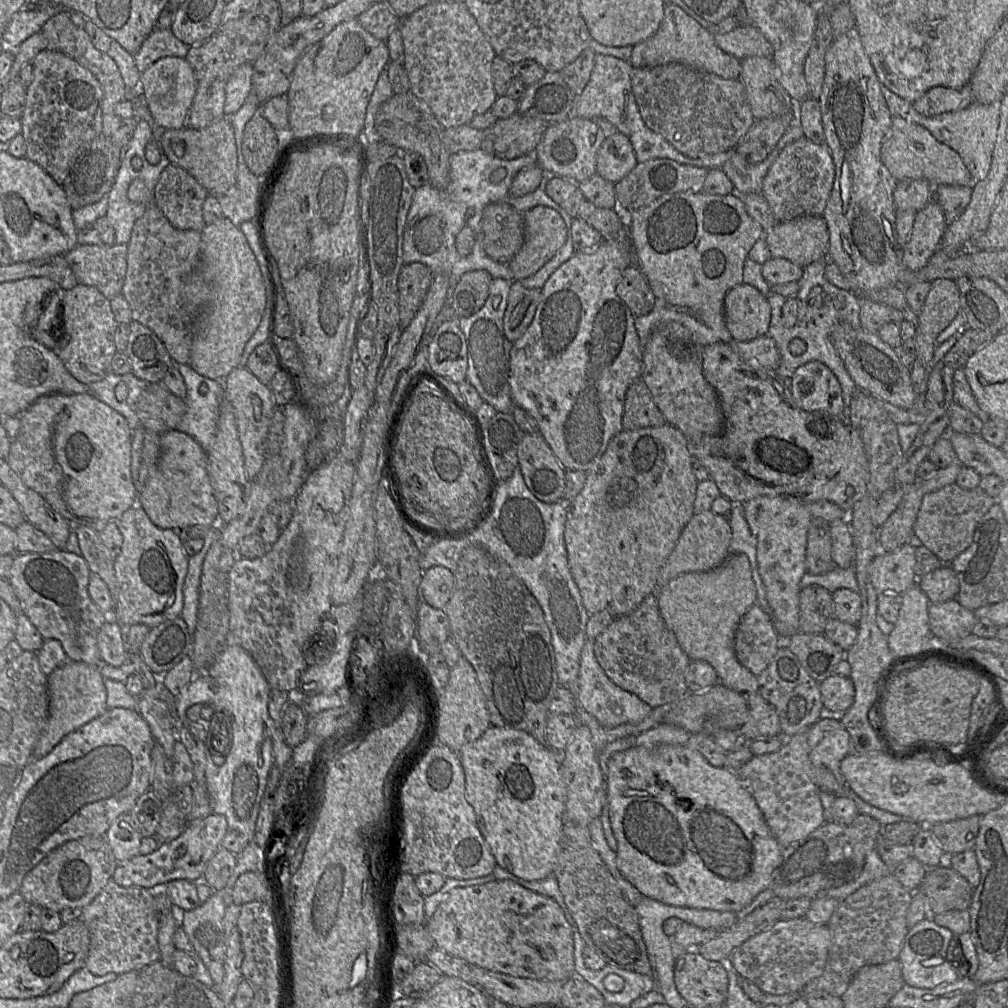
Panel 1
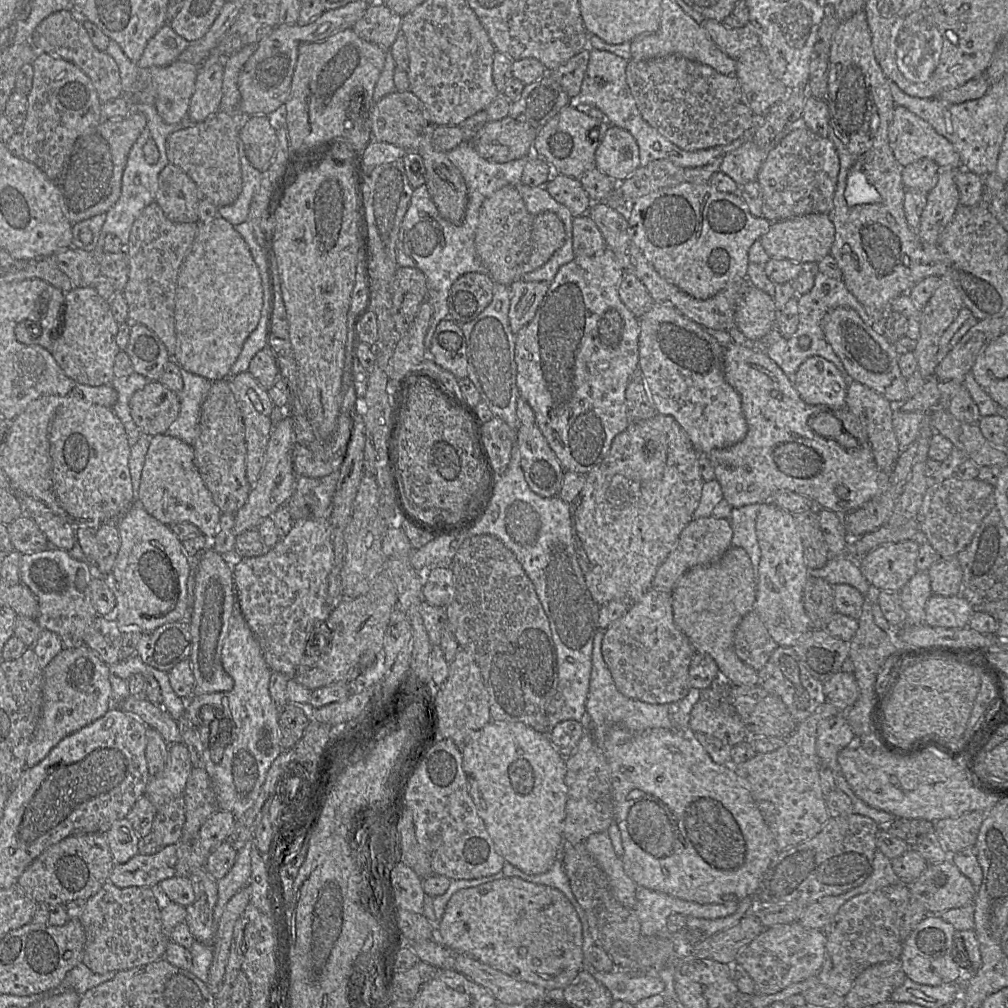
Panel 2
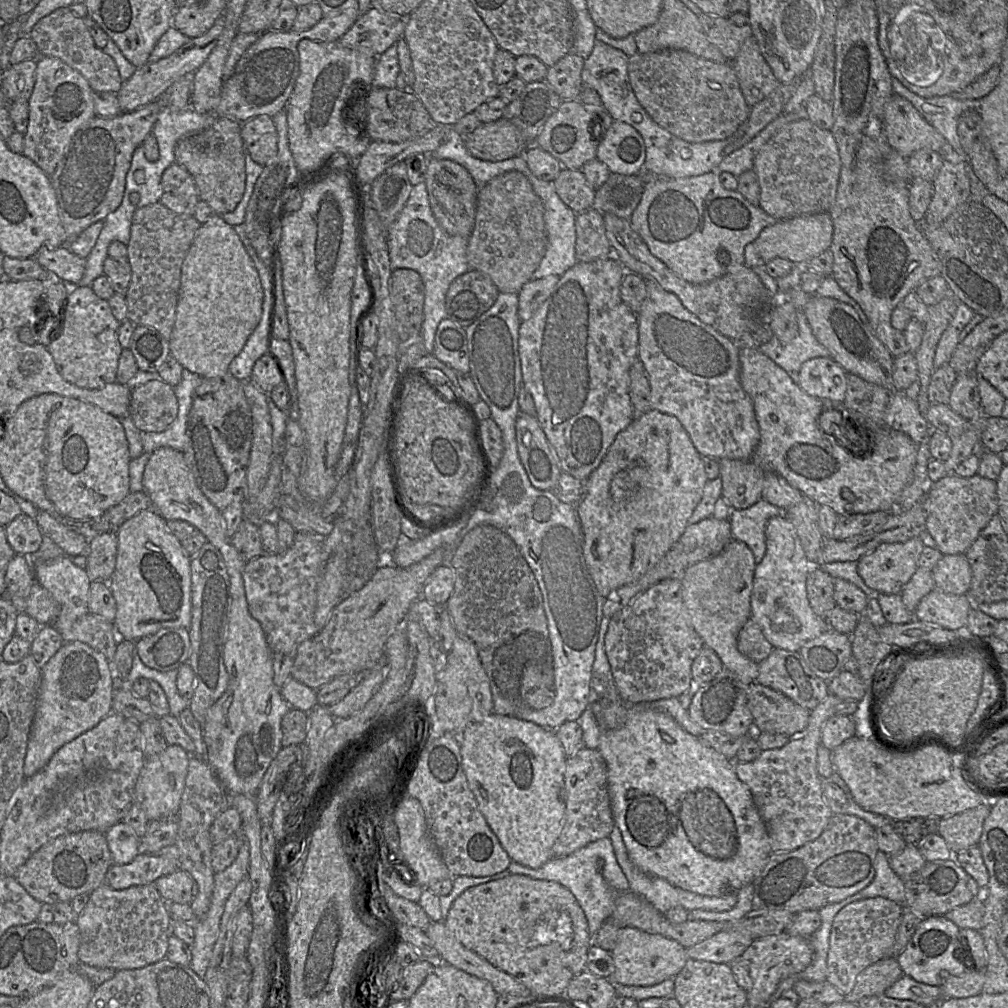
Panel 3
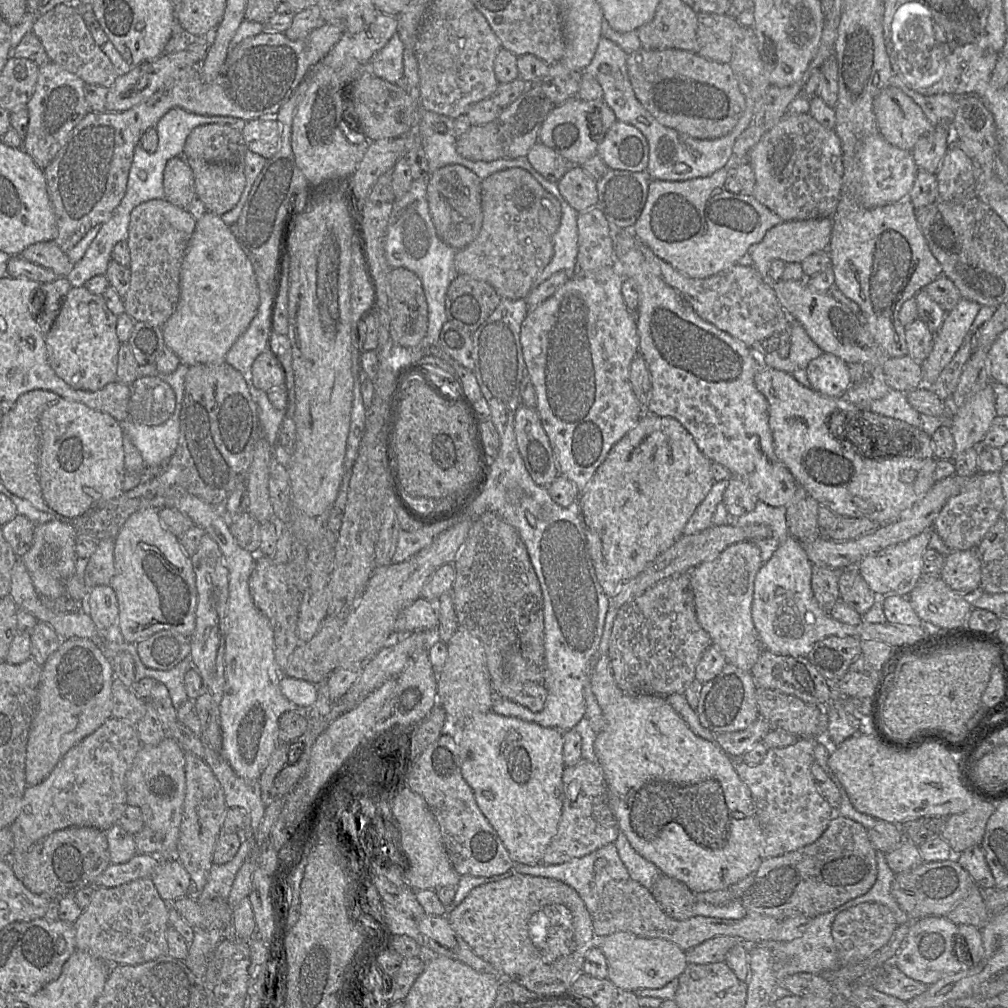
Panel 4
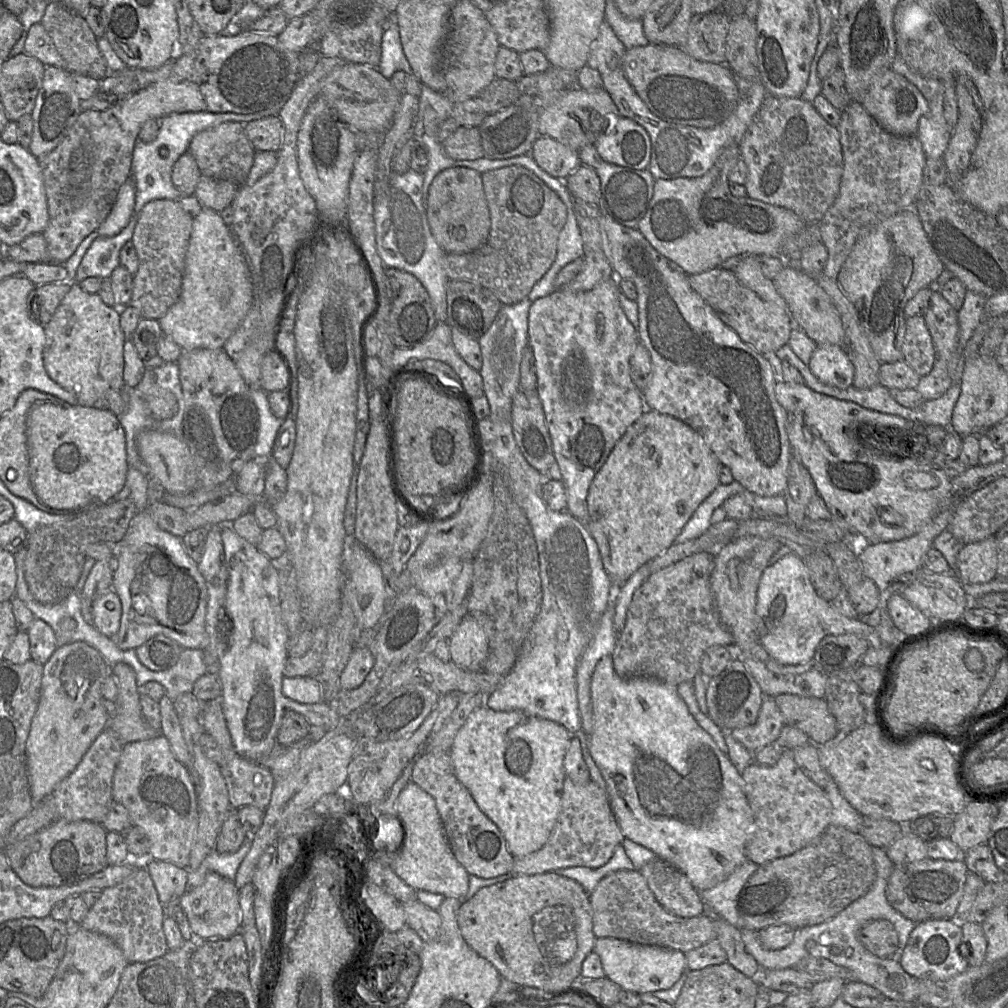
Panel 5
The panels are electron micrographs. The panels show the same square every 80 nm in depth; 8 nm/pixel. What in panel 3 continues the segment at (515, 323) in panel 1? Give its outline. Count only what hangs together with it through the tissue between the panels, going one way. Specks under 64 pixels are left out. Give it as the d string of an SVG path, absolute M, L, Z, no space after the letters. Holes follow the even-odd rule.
M550 275L542 279L531 279L518 293L518 316L521 321L528 320L549 297L560 276Z

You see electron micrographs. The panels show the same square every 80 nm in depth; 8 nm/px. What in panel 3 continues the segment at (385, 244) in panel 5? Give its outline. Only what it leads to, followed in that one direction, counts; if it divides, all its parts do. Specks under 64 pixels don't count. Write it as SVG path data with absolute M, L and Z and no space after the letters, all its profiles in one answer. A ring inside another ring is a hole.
M421 182L412 186L412 190L403 209L393 224L388 228L387 246L392 270L399 268L415 270L419 273L424 285L424 317L420 329L420 335L427 353L432 354L434 348L434 338L438 324L441 320L447 318L446 293L451 282L470 269L466 256L468 239L468 237L451 236L438 225L430 208L425 182Z

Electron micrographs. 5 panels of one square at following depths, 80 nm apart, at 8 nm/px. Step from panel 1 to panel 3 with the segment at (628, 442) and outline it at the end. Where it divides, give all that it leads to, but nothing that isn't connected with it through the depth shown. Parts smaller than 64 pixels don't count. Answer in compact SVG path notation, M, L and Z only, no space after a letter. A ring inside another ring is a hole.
M650 410L645 414L636 415L632 422L616 435L600 465L583 482L582 491L578 500L574 504L570 504L573 506L575 518L583 535L583 555L587 569L601 596L607 598L610 594L615 593L620 587L639 580L650 568L656 565L677 542L679 542L679 539L688 526L689 518L692 516L695 508L702 499L707 481L708 478L704 468L704 459L696 450L683 425L675 416L663 414L656 410Z

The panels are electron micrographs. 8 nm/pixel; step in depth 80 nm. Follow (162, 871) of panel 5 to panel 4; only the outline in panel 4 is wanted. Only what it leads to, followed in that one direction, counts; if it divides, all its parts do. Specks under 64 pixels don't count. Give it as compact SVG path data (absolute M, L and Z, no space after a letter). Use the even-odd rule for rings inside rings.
M161 859L151 875L160 897L167 903L187 896L191 877L177 860Z

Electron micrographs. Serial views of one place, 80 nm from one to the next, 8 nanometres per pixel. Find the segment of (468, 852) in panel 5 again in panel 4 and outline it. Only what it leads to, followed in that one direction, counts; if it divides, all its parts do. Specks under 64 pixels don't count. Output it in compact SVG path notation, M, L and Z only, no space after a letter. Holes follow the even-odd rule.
M441 734L414 760L407 779L407 786L426 801L439 824L443 843L449 860L460 876L491 877L512 870L515 864L499 836L480 811L470 786L464 780L459 762L459 748L456 735Z

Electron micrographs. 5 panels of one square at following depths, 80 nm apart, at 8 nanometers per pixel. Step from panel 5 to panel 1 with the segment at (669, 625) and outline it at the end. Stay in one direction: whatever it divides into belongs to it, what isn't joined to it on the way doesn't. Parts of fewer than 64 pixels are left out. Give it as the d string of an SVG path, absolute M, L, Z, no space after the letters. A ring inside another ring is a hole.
M657 592L646 596L631 613L615 618L595 639L594 651L598 663L617 686L635 694L652 708L675 702L689 693L685 673L691 659L680 647L675 634L665 624L659 610Z

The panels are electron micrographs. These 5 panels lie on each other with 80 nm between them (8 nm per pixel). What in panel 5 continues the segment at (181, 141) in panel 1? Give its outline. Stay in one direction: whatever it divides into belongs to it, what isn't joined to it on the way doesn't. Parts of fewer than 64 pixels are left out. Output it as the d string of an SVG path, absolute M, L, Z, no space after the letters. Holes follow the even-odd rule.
M201 175L195 190L195 197L202 208L209 208L218 213L230 206L239 187L229 181L215 180Z

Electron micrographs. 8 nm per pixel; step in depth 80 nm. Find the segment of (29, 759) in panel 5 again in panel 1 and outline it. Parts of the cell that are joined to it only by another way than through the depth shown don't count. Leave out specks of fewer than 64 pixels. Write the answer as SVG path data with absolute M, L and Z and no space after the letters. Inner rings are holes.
M67 661L47 676L48 722L32 752L32 759L46 756L69 733L79 729L106 710L104 678L98 666Z

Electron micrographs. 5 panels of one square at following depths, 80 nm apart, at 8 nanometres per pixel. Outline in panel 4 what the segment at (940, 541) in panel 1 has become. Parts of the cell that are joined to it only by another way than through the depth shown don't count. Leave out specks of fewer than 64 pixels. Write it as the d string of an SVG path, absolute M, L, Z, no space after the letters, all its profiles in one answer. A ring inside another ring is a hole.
M978 472L969 477L961 491L945 503L934 520L932 529L952 551L975 549L990 528L1002 517L1004 504L1000 472Z

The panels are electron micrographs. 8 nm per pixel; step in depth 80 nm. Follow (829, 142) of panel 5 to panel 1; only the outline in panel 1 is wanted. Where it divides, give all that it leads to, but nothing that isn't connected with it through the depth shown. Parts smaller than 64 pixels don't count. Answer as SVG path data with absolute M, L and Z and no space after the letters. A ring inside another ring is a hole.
M802 137L787 145L763 179L762 191L777 222L801 216L821 216L830 197L835 179L835 165L825 143L815 144Z

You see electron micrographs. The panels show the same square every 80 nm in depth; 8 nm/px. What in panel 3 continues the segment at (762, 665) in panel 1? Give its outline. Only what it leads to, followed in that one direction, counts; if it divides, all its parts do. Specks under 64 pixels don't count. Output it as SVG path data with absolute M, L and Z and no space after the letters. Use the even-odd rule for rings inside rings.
M751 618L738 634L737 647L744 656L757 664L764 661L774 649L760 626Z

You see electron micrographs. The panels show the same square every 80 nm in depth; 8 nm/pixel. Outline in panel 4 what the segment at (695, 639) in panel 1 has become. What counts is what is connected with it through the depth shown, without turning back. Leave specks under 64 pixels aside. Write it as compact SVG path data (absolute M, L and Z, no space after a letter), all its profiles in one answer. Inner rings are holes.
M738 542L690 571L700 625L710 635L712 645L725 656L727 664L747 672L751 672L764 649L752 617L755 578L763 564L755 542Z

